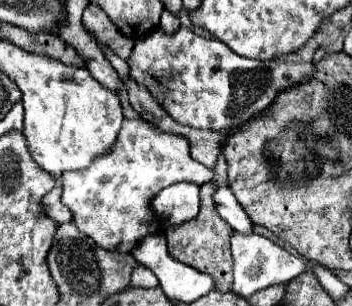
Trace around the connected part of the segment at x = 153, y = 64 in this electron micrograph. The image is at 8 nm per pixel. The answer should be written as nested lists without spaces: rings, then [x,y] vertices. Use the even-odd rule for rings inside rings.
[[[160,26],[150,30],[146,36],[136,40],[132,54],[128,56],[126,62],[130,66],[130,78],[136,84],[142,84],[176,122],[200,130],[232,130],[236,126],[246,124],[250,118],[264,112],[282,90],[306,82],[316,68],[314,64],[296,64],[284,60],[262,62],[262,60],[244,58],[232,52],[218,38],[198,36],[184,26],[180,26],[180,30],[174,34],[164,32]]]

